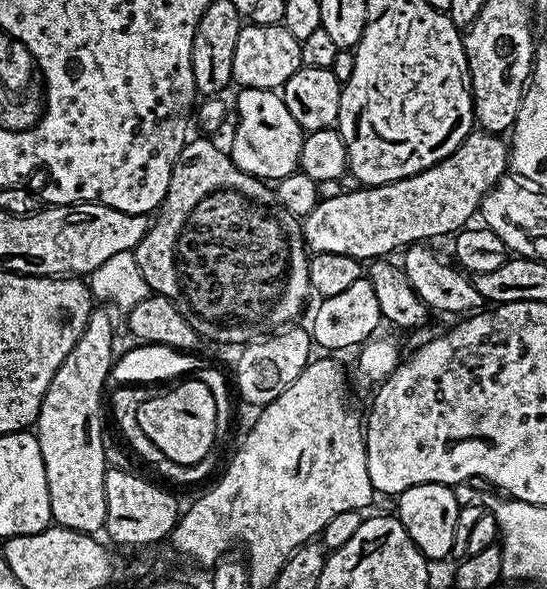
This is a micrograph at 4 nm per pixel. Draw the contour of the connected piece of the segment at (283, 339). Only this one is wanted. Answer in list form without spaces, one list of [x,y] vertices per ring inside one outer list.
[[[295,328],[280,329],[270,336],[250,341],[240,349],[243,351],[240,352],[239,359],[235,362],[233,386],[237,394],[237,389],[239,389],[240,396],[249,405],[255,406],[254,408],[262,408],[273,400],[277,400],[277,396],[281,396],[281,392],[285,392],[285,388],[289,388],[289,384],[293,384],[293,380],[301,376],[307,363],[312,361],[313,339],[310,333],[306,329],[291,329]]]

